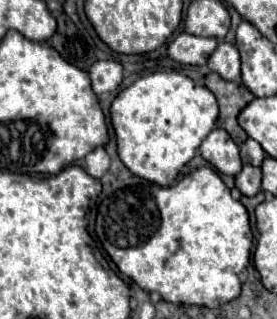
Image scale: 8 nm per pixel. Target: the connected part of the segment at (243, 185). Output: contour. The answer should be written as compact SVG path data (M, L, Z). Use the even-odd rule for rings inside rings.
M243 165L241 173L235 177L235 187L247 197L257 195L261 191L261 169L253 165Z

